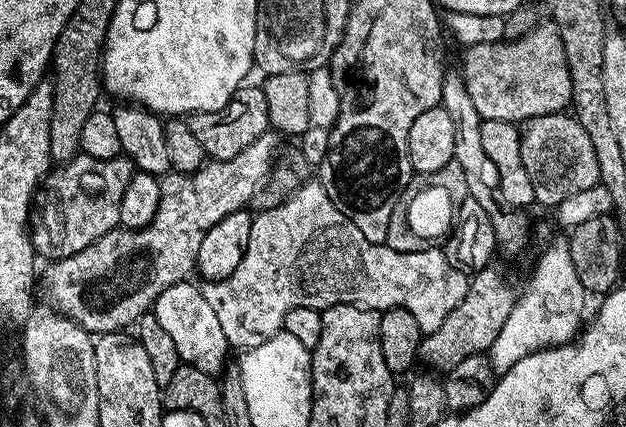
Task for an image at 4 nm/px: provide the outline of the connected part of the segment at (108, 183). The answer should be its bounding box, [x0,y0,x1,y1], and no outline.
[29,153,136,261]

